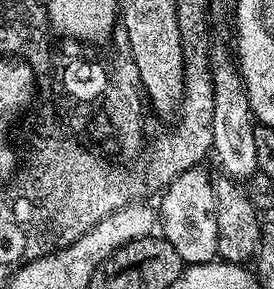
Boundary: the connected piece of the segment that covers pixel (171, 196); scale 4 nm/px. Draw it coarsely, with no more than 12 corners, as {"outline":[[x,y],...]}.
{"outline":[[178,174],[158,203],[162,235],[186,266],[218,256],[212,180]]}

